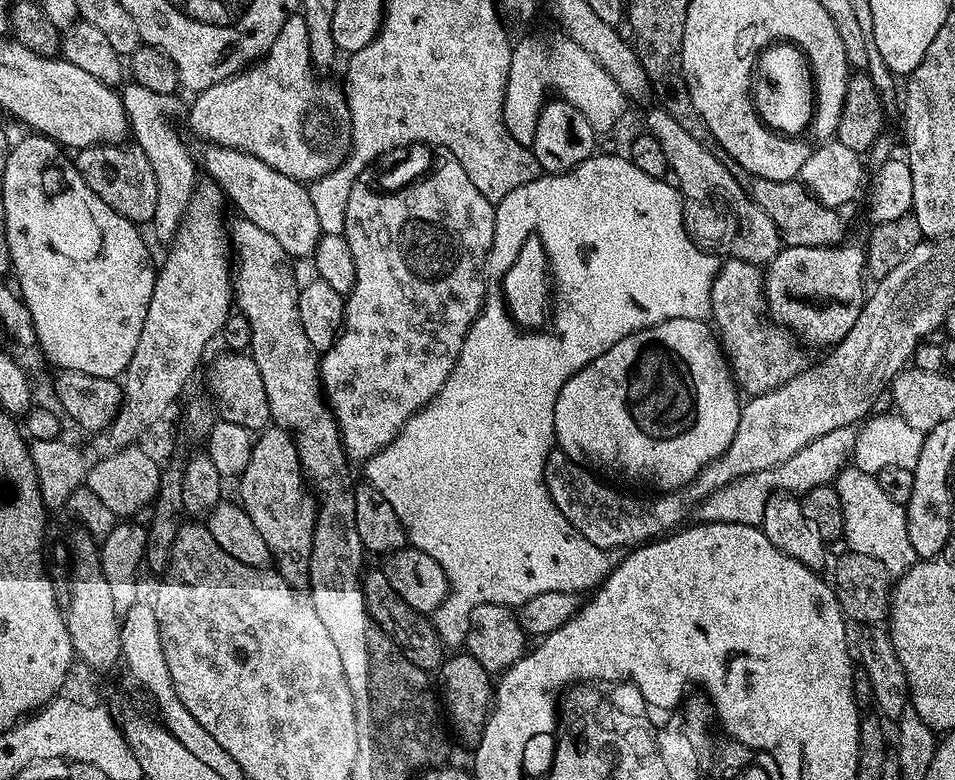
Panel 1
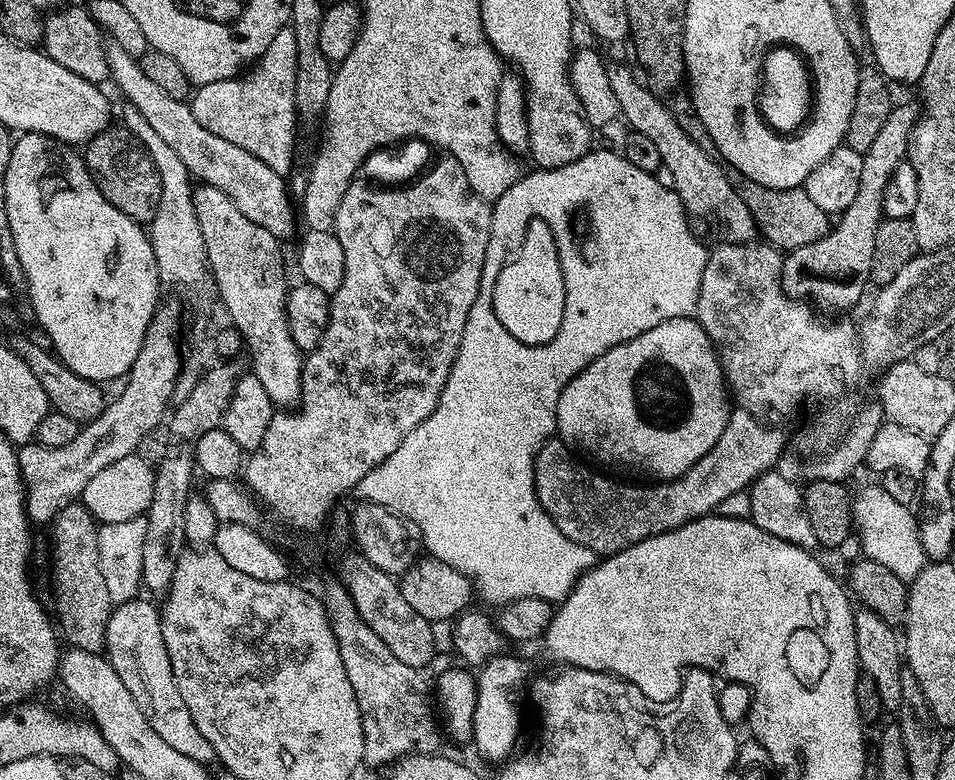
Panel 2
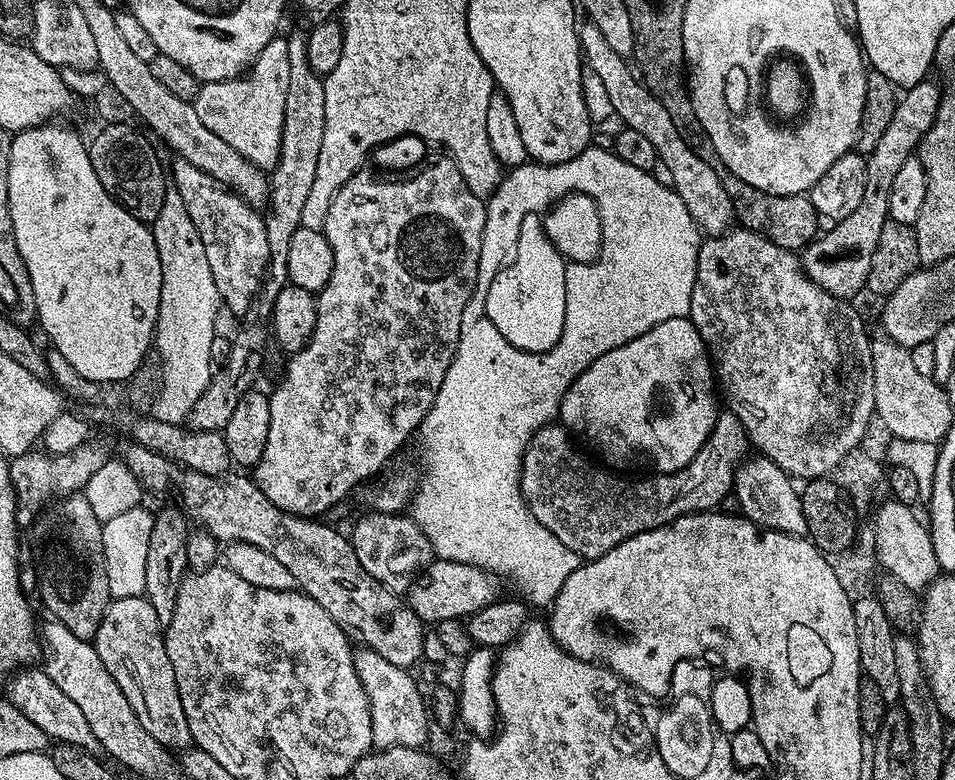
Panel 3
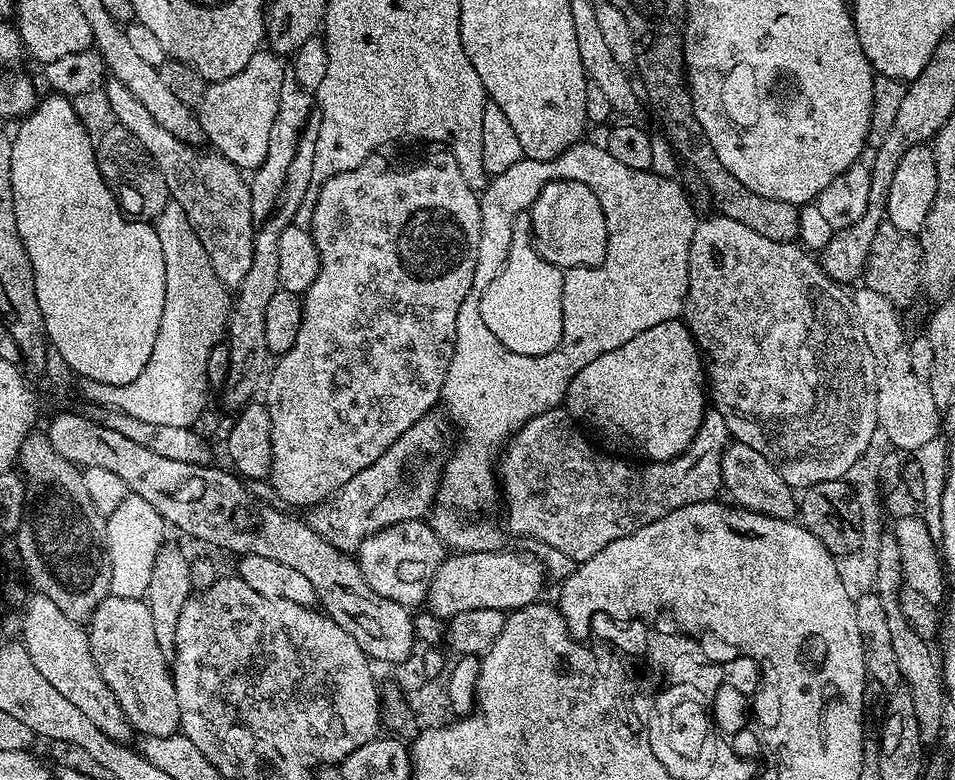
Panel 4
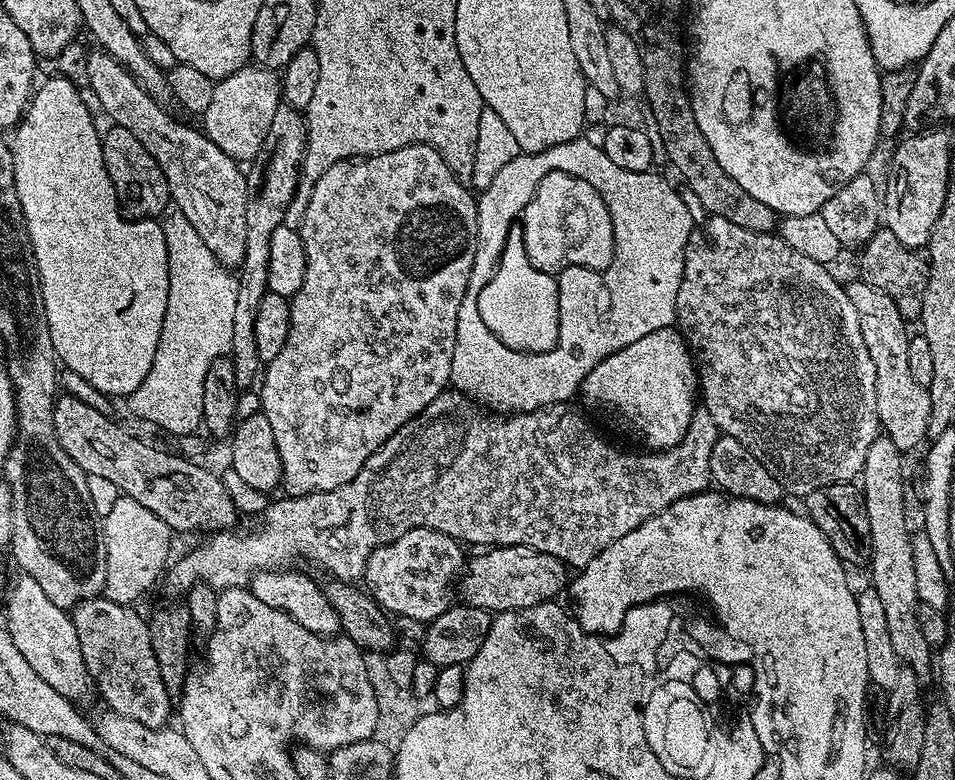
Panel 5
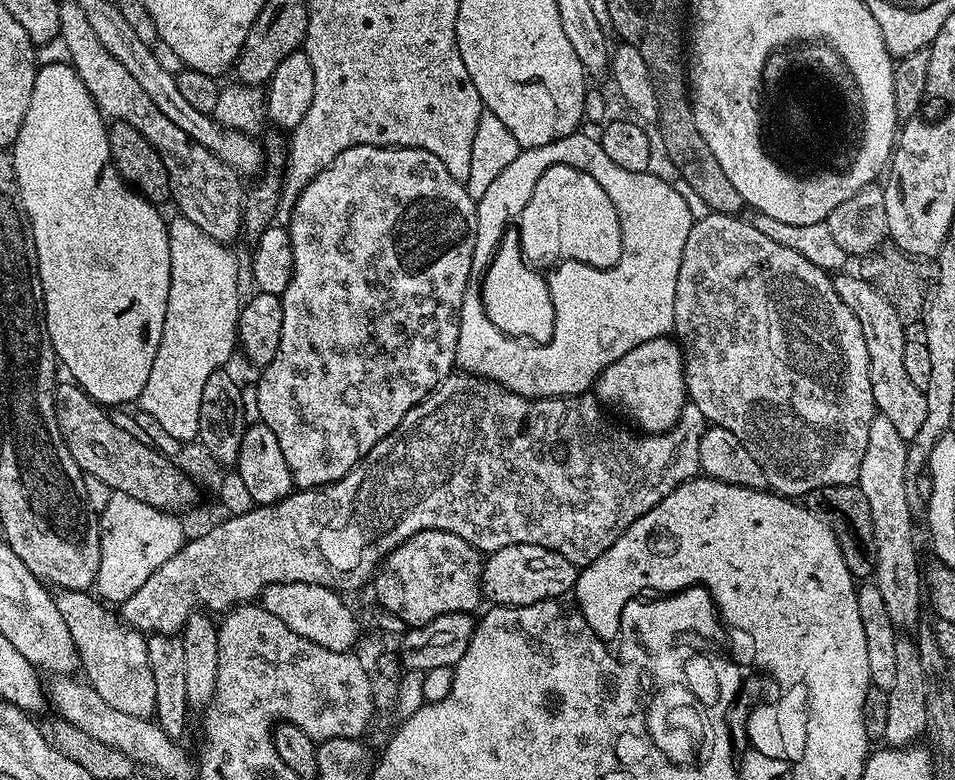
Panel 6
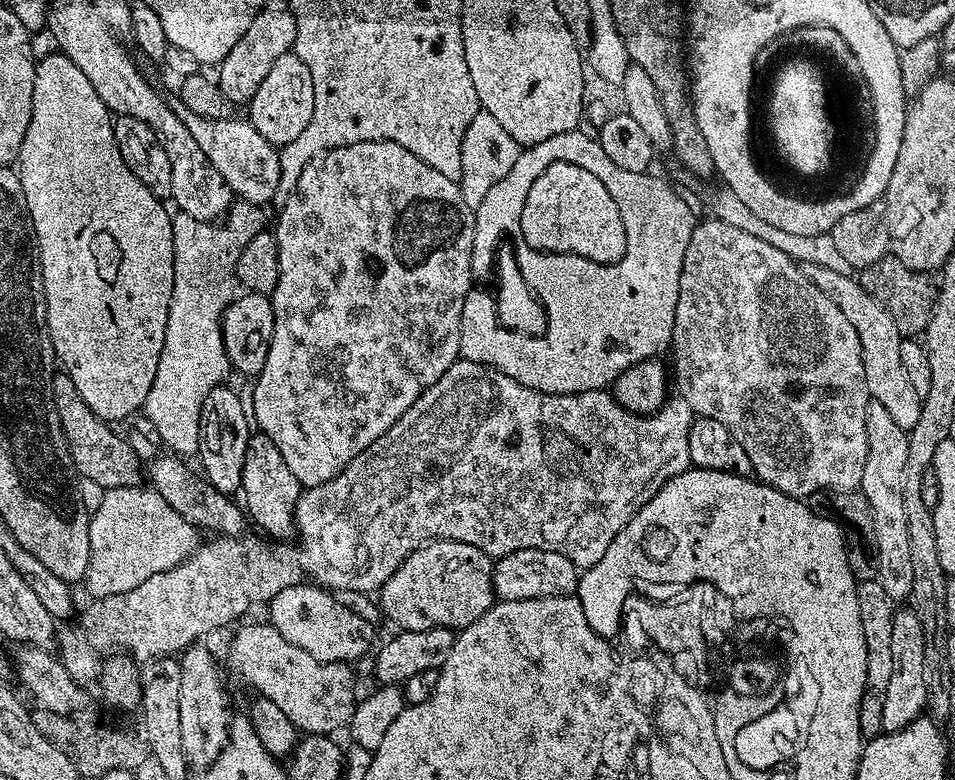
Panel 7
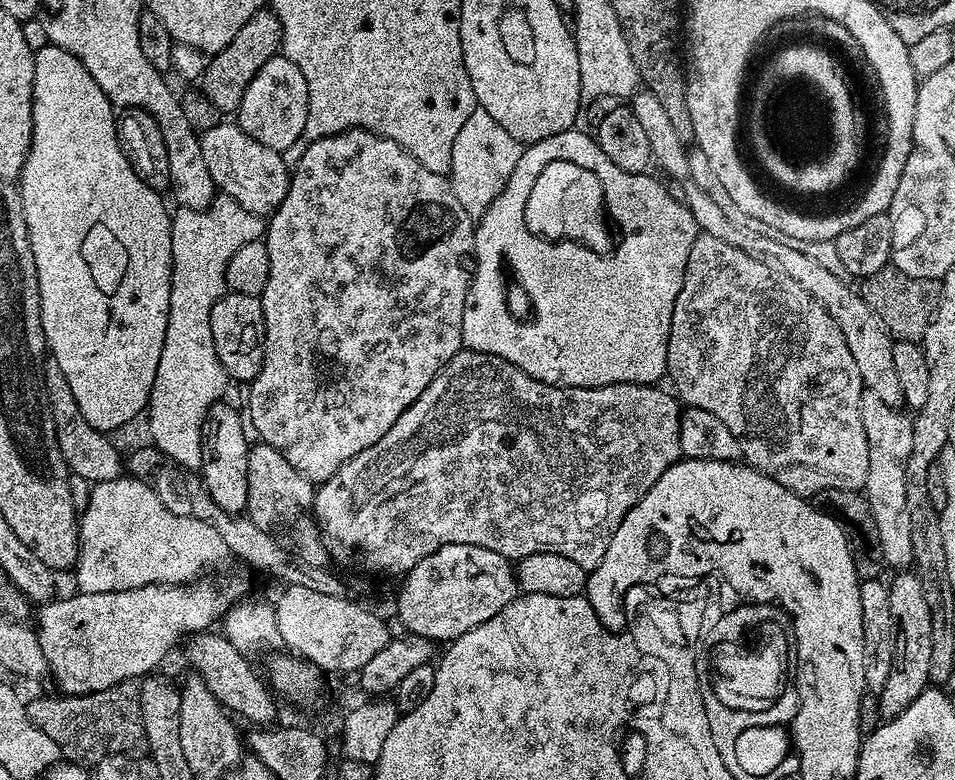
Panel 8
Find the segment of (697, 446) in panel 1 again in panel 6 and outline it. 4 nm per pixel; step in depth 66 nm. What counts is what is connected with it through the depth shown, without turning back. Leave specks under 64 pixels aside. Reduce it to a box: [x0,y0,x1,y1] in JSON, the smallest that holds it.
[594,336,689,433]

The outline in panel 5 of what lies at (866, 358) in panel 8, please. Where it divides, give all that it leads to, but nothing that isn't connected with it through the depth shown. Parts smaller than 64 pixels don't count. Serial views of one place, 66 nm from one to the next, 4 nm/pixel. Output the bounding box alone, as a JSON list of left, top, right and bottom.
[847,278,930,450]

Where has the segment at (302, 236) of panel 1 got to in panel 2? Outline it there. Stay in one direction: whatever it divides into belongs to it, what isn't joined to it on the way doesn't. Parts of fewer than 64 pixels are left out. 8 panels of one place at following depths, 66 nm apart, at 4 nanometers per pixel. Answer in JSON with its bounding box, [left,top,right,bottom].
[104,43,298,238]

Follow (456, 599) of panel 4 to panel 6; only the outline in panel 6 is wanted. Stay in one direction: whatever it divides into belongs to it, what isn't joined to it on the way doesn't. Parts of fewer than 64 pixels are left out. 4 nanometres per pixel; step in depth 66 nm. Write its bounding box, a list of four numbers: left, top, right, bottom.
[480,546,578,606]

